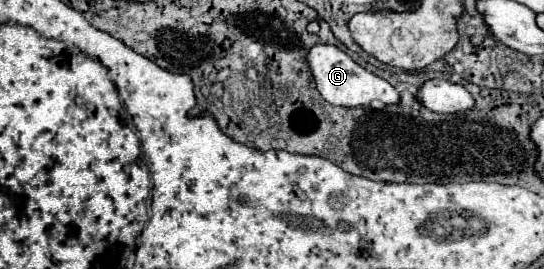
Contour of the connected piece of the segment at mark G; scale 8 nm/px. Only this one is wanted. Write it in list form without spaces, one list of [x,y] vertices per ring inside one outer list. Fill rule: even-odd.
[[[313,45],[307,61],[309,61],[311,73],[317,81],[317,89],[321,93],[321,97],[331,105],[359,107],[359,105],[369,105],[371,101],[381,101],[383,105],[399,103],[399,91],[391,83],[369,73],[367,69],[357,65],[347,53],[343,53],[341,49],[333,47],[333,45]]]

